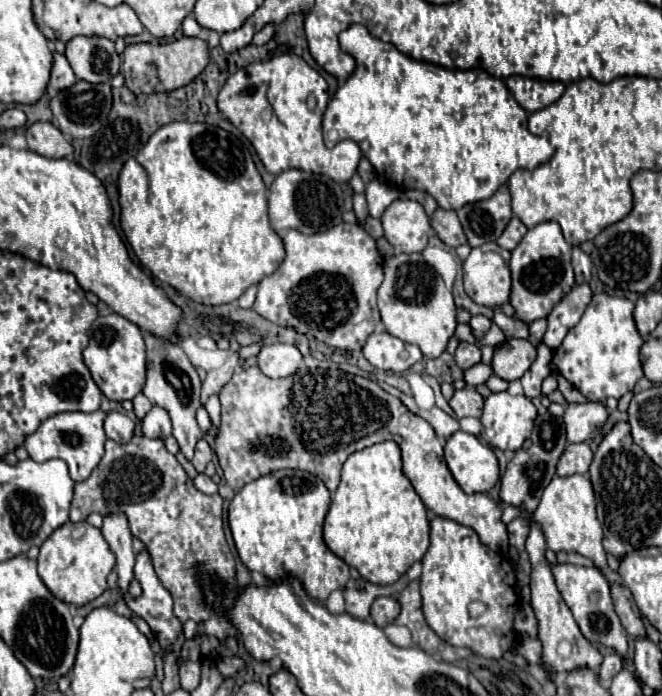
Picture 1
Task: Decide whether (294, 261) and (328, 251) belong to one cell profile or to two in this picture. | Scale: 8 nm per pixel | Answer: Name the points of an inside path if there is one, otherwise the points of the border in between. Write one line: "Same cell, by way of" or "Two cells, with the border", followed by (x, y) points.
Same cell, by way of (311, 257)

